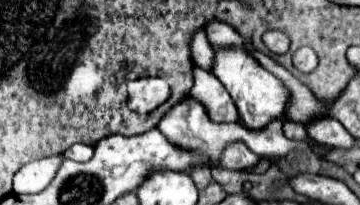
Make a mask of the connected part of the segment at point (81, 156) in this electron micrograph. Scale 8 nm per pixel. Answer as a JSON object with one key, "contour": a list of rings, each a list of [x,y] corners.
{"contour":[[[72,144],[64,156],[70,158],[70,160],[76,160],[76,162],[88,162],[92,158],[92,152],[94,148],[92,146],[86,146],[86,144]]]}

